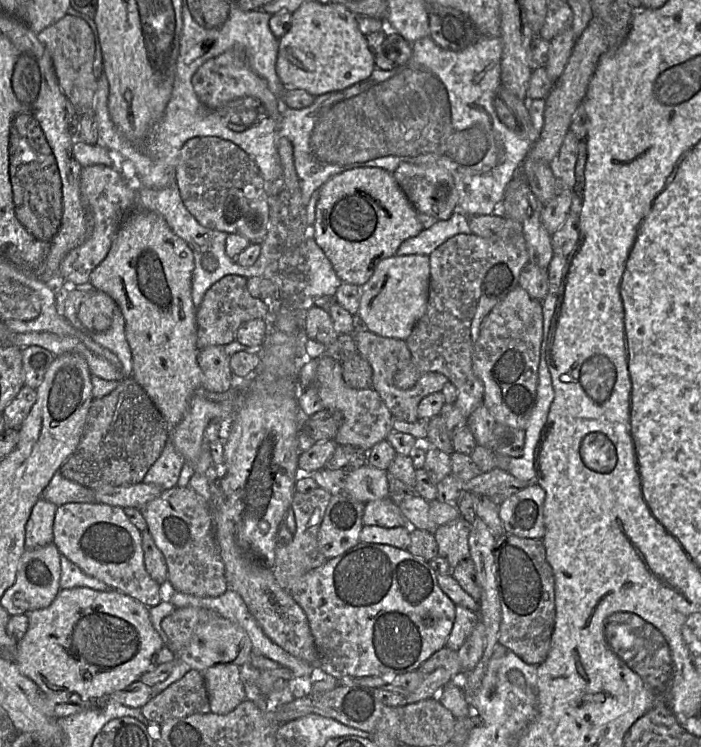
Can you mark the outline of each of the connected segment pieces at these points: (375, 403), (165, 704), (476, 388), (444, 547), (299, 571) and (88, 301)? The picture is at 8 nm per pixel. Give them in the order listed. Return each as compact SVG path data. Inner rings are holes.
M328 355L315 359L316 370L313 385L323 404L324 410L339 411L343 421L334 438L337 446L356 446L364 451L386 440L393 430L394 418L379 396L372 388L356 390L346 385L342 377L341 363Z
M188 671L141 709L149 722L161 724L166 720L211 712L203 673Z
M505 218L504 232L499 237L484 238L473 233L455 235L436 248L430 254L429 260L430 287L427 309L405 340L411 354L411 363L395 373L394 385L400 389L408 389L424 373L440 373L455 386L455 405L467 419L475 409L484 404L484 387L472 367L473 347L481 324L491 310L519 285L520 273L529 262L523 225Z
M463 517L437 526L433 532L438 545L438 555L448 561L451 570L461 561L470 558L469 533L469 524Z
M320 487L308 493L295 492L293 495L290 508L295 516L296 530L290 542L276 546L274 564L271 567L277 583L287 592L304 574L328 560L319 550L318 533L331 497L330 493Z
M91 290L82 296L78 307L78 318L83 326L93 332L104 332L112 324L118 305L107 293Z

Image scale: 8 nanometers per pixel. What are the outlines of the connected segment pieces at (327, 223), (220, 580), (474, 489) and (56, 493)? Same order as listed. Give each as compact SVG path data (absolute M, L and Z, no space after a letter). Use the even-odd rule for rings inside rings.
M377 167L345 171L320 188L313 238L342 283L362 287L377 265L396 255L400 245L417 236L423 226L392 173Z
M175 486L139 507L156 546L167 564L167 581L175 592L217 597L226 592L224 563L215 538L210 503L189 486Z
M494 468L461 483L461 491L484 495L495 504L500 505L511 495L528 485L530 483L519 481L508 472L500 468Z
M57 472L42 492L41 498L60 506L65 503L95 503L93 489L66 479Z

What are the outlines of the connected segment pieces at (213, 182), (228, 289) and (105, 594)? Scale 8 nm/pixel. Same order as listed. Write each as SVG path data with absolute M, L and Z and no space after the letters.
M195 137L182 147L176 167L181 198L204 227L238 234L261 245L269 231L266 182L255 161L237 145L217 137Z
M226 275L205 293L196 309L197 347L224 346L236 340L238 329L244 323L268 317L268 303L250 294L247 279L239 275Z
M61 589L50 606L29 613L28 618L28 629L17 642L15 663L23 675L33 680L49 699L58 704L108 699L112 693L123 690L155 669L158 653L164 645L151 623L149 608L115 590Z

